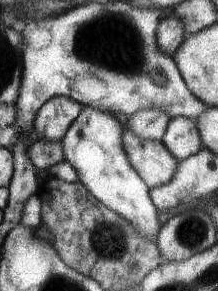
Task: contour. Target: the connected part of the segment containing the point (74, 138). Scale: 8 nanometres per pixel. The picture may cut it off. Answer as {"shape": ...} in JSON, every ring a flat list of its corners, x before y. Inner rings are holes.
{"shape":[[83,106,76,120,70,124,64,138,60,140,64,161,69,162,77,172,79,182,88,190,88,193,103,203,109,210,126,218,130,225,135,227,143,237,148,237,156,243,156,236,159,228,157,212,149,196,148,186,139,177,139,174,132,168,129,157,124,152,122,144,123,124,108,111,95,109,94,107]]}

